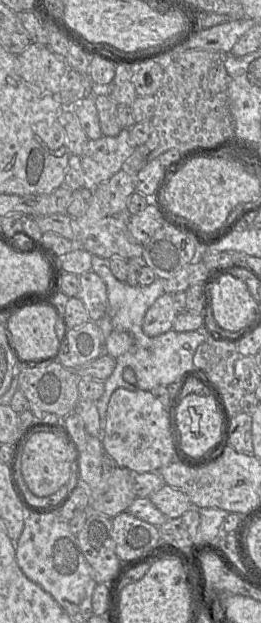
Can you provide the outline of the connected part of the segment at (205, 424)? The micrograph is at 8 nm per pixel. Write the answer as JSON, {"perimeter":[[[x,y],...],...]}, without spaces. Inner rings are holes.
{"perimeter":[[[189,391],[177,411],[182,448],[199,456],[217,444],[222,433],[222,418],[216,400]]]}

